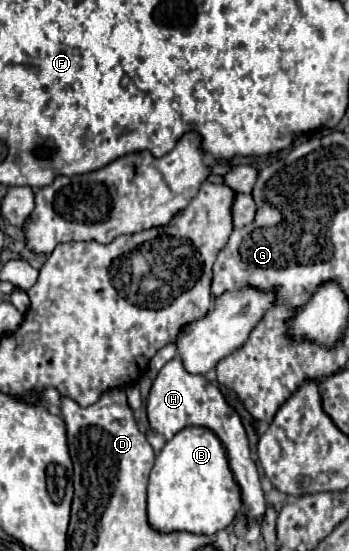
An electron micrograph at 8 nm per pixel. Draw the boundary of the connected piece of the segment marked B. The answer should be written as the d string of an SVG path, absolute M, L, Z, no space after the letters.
M185 427L155 457L147 485L149 525L159 533L189 531L213 535L233 523L241 509L241 493L227 463L225 449L213 431Z

